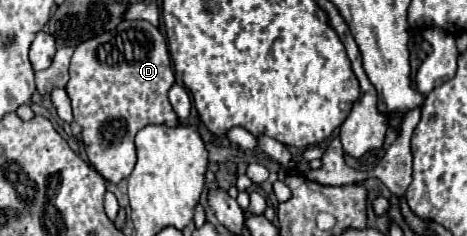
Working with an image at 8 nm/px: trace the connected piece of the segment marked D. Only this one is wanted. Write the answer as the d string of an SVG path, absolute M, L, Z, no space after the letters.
M124 20L116 30L104 32L84 44L76 46L70 62L70 80L66 84L68 98L72 100L74 120L82 126L82 140L86 154L94 168L110 182L118 184L128 178L134 168L134 136L148 124L178 126L180 120L168 102L168 90L174 84L174 70L168 54L166 38L160 30L146 20Z

